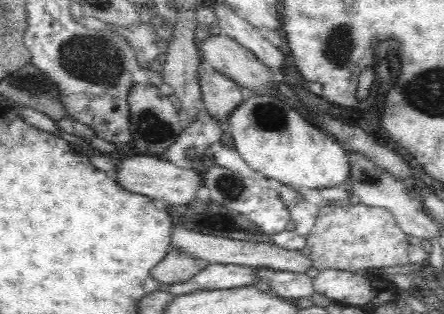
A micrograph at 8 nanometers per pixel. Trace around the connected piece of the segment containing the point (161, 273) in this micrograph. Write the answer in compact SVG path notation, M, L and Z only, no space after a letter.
M170 249L162 262L155 265L150 272L152 278L159 286L167 286L184 281L191 281L197 272L205 269L208 263L203 260L195 260L180 254L177 250Z

